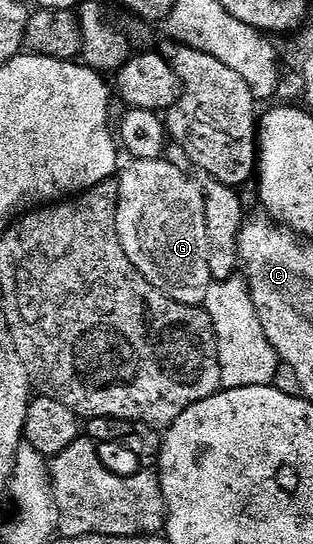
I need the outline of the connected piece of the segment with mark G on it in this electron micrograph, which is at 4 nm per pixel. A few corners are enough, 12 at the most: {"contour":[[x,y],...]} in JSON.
{"contour":[[165,157],[121,168],[116,233],[172,301],[214,278],[201,186]]}

